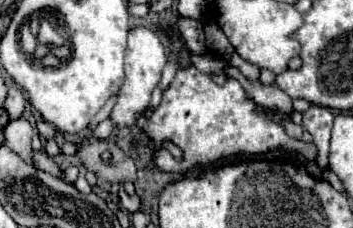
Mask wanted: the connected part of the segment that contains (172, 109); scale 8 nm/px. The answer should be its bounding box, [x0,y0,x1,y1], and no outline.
[135,64,317,174]

